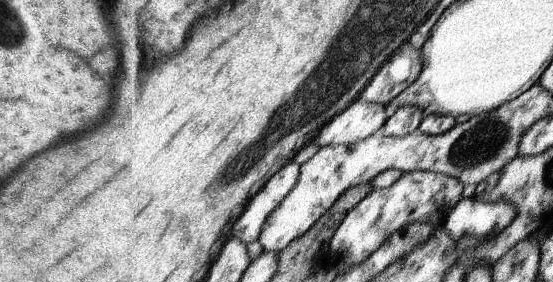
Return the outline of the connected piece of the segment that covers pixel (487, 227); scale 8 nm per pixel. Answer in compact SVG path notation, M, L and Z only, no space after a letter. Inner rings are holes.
M473 197L464 198L449 212L443 225L456 241L465 235L484 238L509 226L516 213L514 205L507 202L486 203Z

